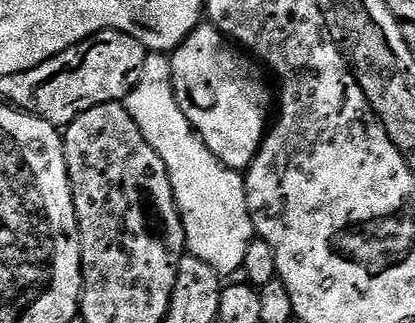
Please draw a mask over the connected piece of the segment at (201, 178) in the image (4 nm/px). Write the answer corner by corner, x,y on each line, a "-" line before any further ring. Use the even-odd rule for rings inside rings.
151,52
147,55
144,70
140,73
140,82
136,82
136,86
128,93
124,103
132,122
140,126
140,134
144,134
148,146
156,150
160,162
164,162
168,170
174,201
178,204
178,213
182,215
187,253
200,258
200,262
208,262
208,266
212,266
212,270
216,270
219,276
230,278
234,271
237,273
241,269
244,254
248,254
248,246
256,239
254,223
246,201
246,181
239,169
224,166
224,162
220,162
216,154
208,150
208,146
188,122
184,110
180,110
172,84
170,56
167,53

